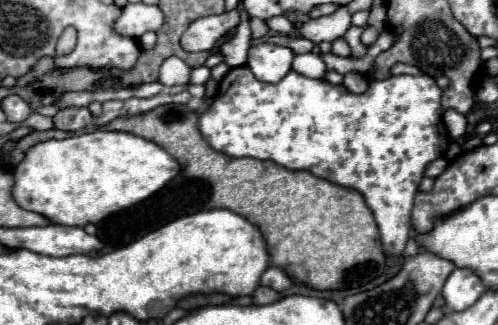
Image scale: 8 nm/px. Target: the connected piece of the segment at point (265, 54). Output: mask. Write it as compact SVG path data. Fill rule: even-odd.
M258 43L248 51L248 67L256 75L256 79L264 83L278 83L292 69L294 51L288 47Z

